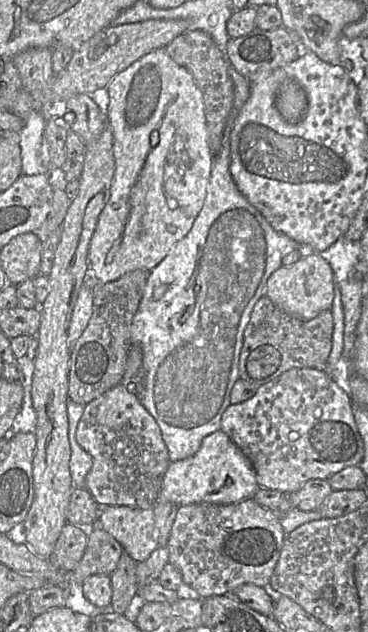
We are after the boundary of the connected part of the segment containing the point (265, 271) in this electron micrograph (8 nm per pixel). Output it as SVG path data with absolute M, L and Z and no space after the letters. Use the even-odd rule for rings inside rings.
M232 66L229 67L229 75L234 86L234 103L223 133L221 150L219 154L213 157L211 176L207 187L207 196L204 206L197 216L190 232L148 273L143 296L131 324L132 344L138 346L142 351L142 370L140 376L132 383L131 388L137 394L141 404L158 424L163 441L167 447L170 462L193 456L199 450L204 437L220 430L222 414L230 405L231 390L235 382L239 379L239 358L243 346L244 331L250 320L253 308L262 296L266 296L267 281L273 272L282 267L282 258L289 252L301 247L290 237L272 228L264 216L251 205L238 190L231 176L230 134L234 119L249 98L251 83Z

